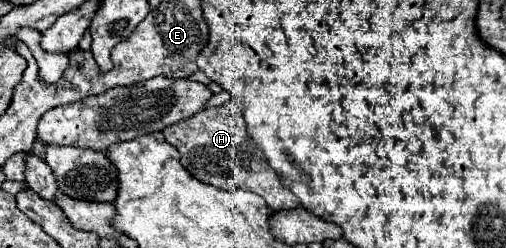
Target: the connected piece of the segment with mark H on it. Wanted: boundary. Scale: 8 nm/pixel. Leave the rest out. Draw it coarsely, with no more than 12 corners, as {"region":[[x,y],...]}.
{"region":[[235,106],[163,128],[181,164],[223,190],[271,210],[299,200],[247,136]]}

